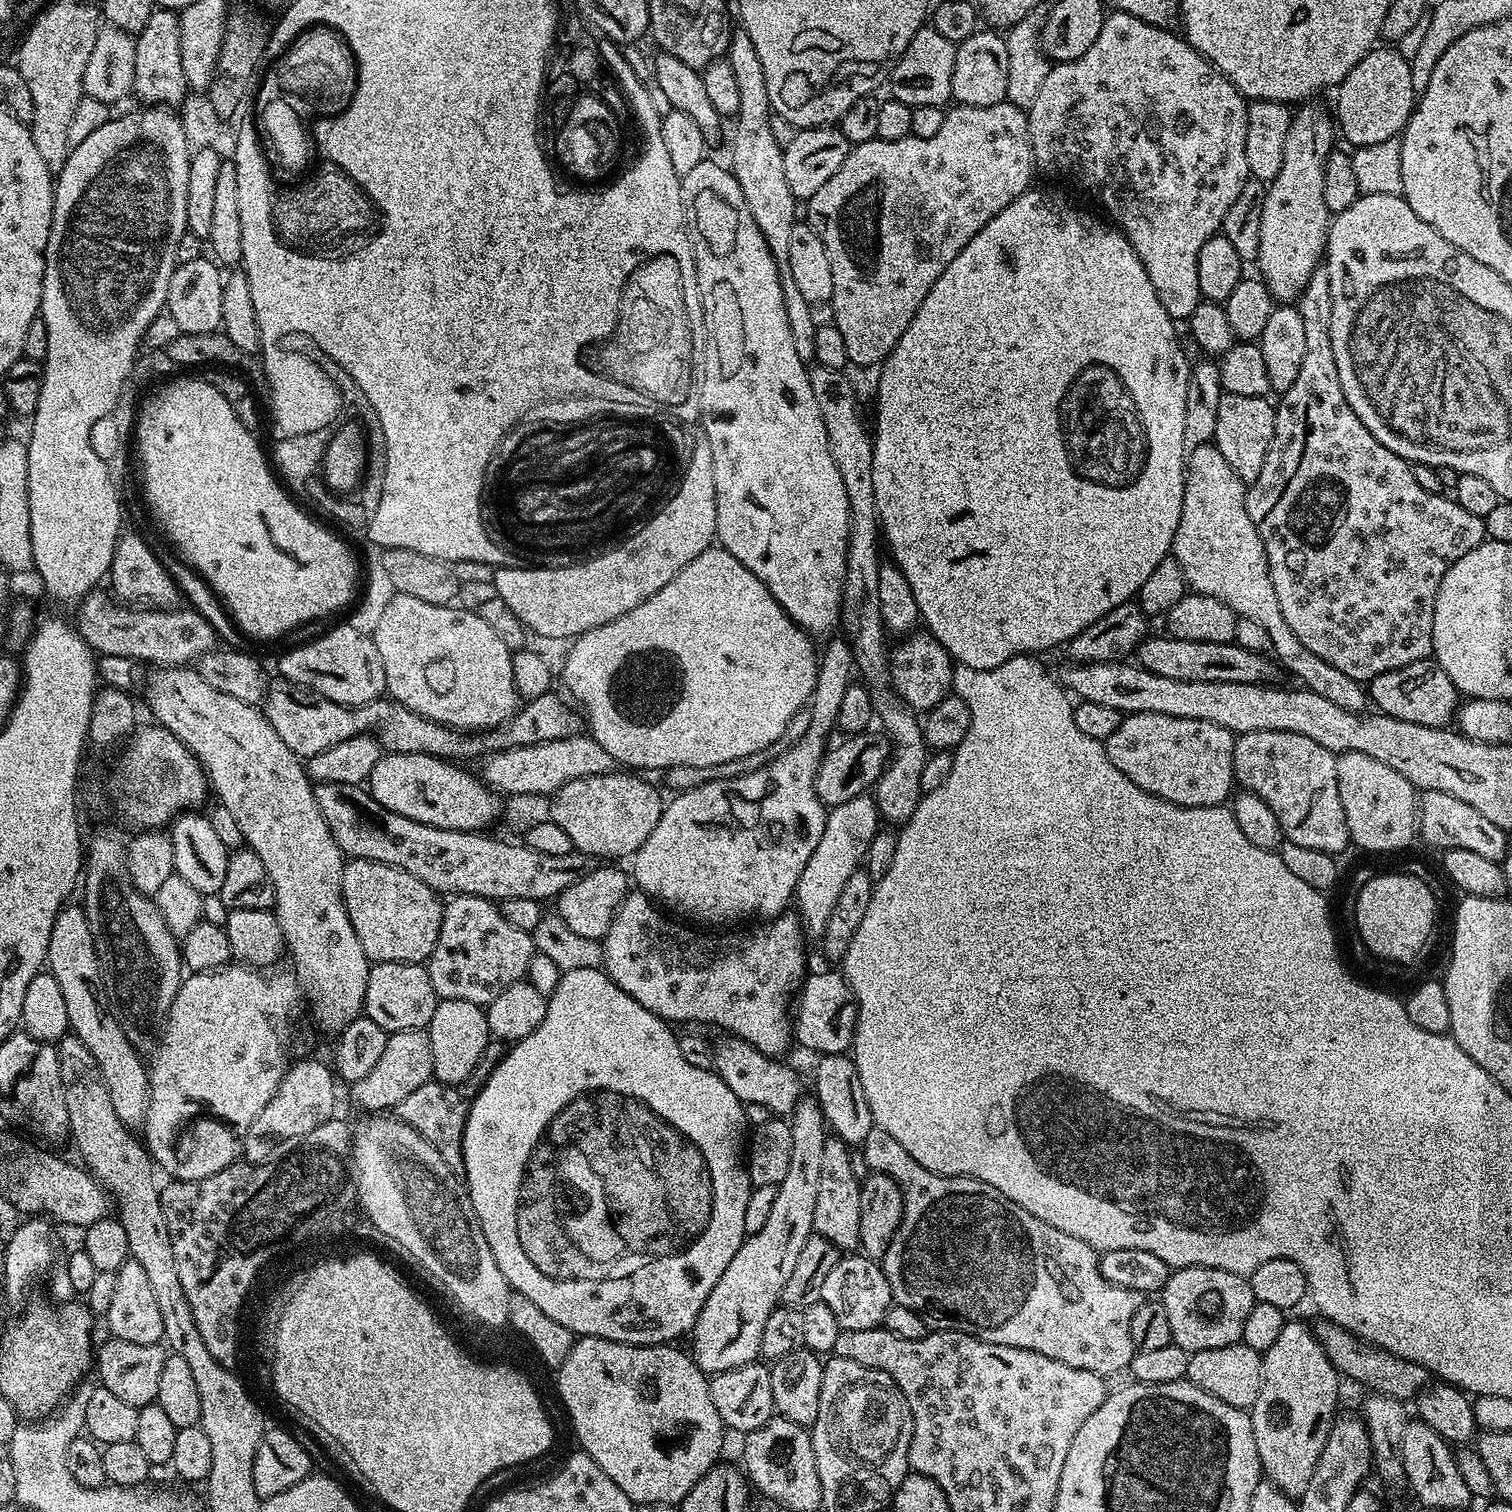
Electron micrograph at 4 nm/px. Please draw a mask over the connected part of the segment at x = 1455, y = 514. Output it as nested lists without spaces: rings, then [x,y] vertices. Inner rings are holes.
[[[1318,270],[1306,282],[1300,299],[1295,301],[1295,308],[1302,314],[1302,323],[1306,337],[1306,355],[1302,357],[1302,367],[1298,370],[1298,378],[1294,386],[1286,390],[1280,397],[1280,404],[1275,405],[1276,429],[1270,442],[1270,450],[1266,454],[1266,462],[1262,462],[1262,474],[1247,489],[1248,513],[1262,538],[1262,546],[1266,550],[1266,558],[1270,566],[1270,582],[1274,582],[1274,594],[1278,594],[1278,606],[1282,610],[1282,618],[1286,618],[1286,626],[1294,630],[1294,638],[1322,658],[1322,662],[1330,662],[1342,674],[1350,674],[1350,678],[1361,682],[1370,682],[1378,674],[1413,664],[1419,660],[1427,660],[1433,655],[1432,631],[1434,630],[1434,606],[1436,595],[1440,589],[1442,578],[1462,554],[1474,550],[1484,543],[1486,533],[1483,519],[1474,514],[1466,514],[1455,499],[1448,500],[1439,492],[1428,492],[1415,481],[1415,474],[1409,461],[1395,456],[1350,410],[1350,402],[1346,402],[1346,394],[1342,394],[1342,386],[1338,382],[1338,366],[1334,362],[1334,346],[1330,342],[1330,310],[1334,304],[1330,302],[1330,278],[1327,271]]]

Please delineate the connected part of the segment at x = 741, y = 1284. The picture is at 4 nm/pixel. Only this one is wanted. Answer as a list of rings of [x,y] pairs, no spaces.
[[[801,1095],[796,1111],[790,1117],[790,1123],[793,1132],[790,1166],[787,1167],[785,1178],[776,1185],[774,1206],[770,1206],[770,1214],[766,1217],[762,1230],[758,1230],[758,1234],[753,1236],[745,1235],[743,1242],[740,1243],[738,1254],[734,1254],[734,1258],[730,1258],[730,1266],[722,1270],[722,1278],[718,1278],[714,1290],[710,1290],[710,1298],[706,1298],[696,1319],[696,1325],[692,1327],[690,1355],[705,1374],[734,1370],[743,1364],[753,1363],[760,1356],[762,1330],[766,1330],[766,1318],[770,1318],[772,1311],[781,1303],[780,1295],[798,1262],[798,1253],[802,1251],[802,1246],[806,1246],[806,1238],[813,1235],[814,1201],[818,1198],[822,1153],[830,1138],[826,1131],[824,1115],[815,1095]]]

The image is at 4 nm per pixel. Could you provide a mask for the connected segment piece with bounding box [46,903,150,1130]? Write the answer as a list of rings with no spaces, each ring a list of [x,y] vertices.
[[[79,903],[71,904],[61,908],[58,918],[54,918],[46,968],[54,974],[54,978],[58,978],[62,998],[66,1001],[66,1018],[71,1035],[82,1038],[90,1054],[94,1054],[94,1062],[98,1062],[98,1070],[102,1070],[106,1090],[110,1090],[110,1102],[118,1118],[122,1118],[128,1128],[136,1130],[143,1125],[150,1102],[145,1057],[137,1052],[130,1038],[122,1034],[122,1026],[118,1026],[118,1018],[114,1018],[88,915]]]

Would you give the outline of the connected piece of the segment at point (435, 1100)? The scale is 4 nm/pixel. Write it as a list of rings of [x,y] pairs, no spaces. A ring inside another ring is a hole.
[[[489,1042],[484,1051],[484,1057],[471,1074],[470,1082],[442,1084],[433,1078],[422,1086],[418,1086],[418,1090],[411,1092],[407,1098],[402,1098],[400,1105],[394,1109],[399,1119],[404,1120],[414,1130],[418,1130],[422,1138],[429,1140],[438,1149],[442,1154],[442,1162],[446,1162],[446,1166],[450,1166],[450,1170],[454,1173],[460,1174],[464,1171],[464,1131],[472,1099],[476,1096],[478,1089],[488,1081],[492,1069],[504,1055],[506,1055],[506,1048],[503,1043]]]

